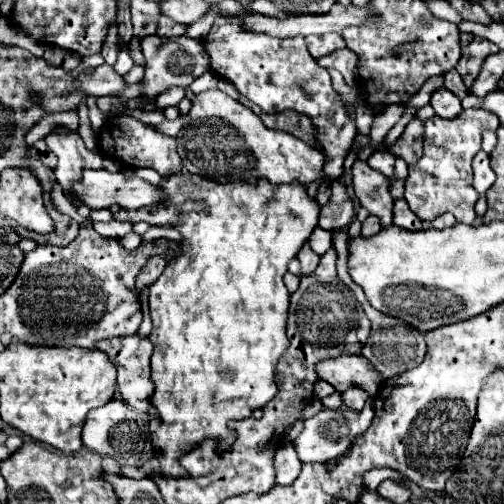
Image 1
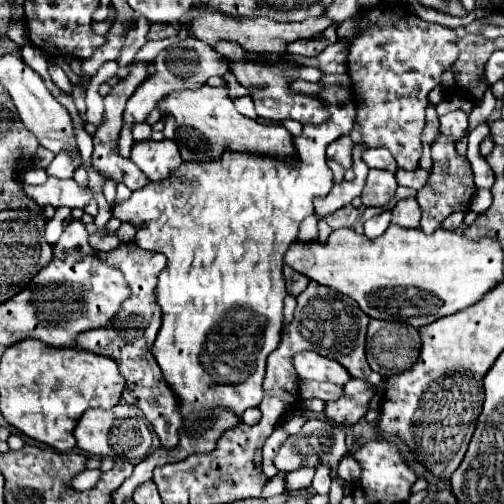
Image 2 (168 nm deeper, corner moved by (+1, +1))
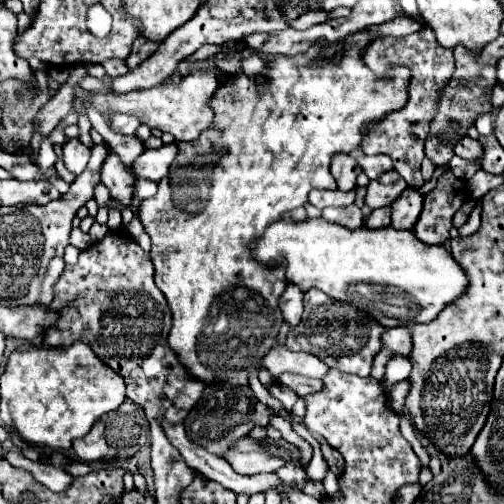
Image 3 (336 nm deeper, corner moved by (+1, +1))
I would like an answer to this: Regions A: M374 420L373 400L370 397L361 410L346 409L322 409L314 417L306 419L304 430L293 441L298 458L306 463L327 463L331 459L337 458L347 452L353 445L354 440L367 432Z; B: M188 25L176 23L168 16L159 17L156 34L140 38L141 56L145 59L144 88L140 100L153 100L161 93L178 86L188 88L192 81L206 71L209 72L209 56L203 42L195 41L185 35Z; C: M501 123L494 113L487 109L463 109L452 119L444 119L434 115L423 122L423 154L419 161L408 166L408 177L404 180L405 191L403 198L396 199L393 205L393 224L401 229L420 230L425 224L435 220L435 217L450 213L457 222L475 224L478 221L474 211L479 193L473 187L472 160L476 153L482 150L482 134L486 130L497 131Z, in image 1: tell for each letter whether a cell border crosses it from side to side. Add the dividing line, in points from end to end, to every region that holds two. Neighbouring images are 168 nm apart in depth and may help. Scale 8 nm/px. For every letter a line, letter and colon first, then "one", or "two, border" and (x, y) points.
A: one
B: two, border (156, 34), (160, 36), (183, 35)
C: two, border (402, 198), (407, 202), (409, 208), (425, 223)

